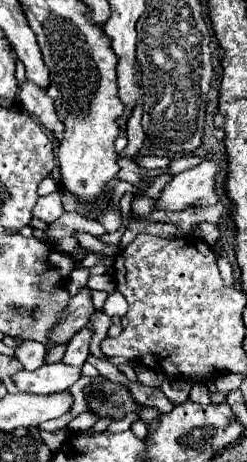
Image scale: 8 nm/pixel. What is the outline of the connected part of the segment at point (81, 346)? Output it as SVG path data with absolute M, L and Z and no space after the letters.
M85 325L81 331L77 331L77 333L71 337L71 341L67 343L67 351L65 351L63 361L69 363L69 365L77 365L77 367L81 367L81 365L85 363L85 359L89 357L91 335L93 335L91 325Z

